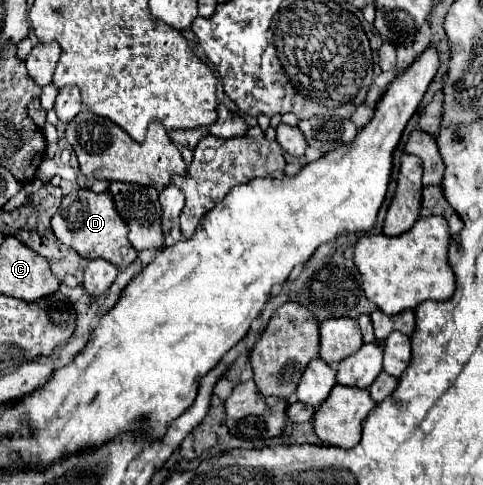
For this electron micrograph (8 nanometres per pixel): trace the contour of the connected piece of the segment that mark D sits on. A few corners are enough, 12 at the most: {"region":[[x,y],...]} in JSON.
{"region":[[109,190],[65,196],[51,228],[89,260],[135,260]]}

